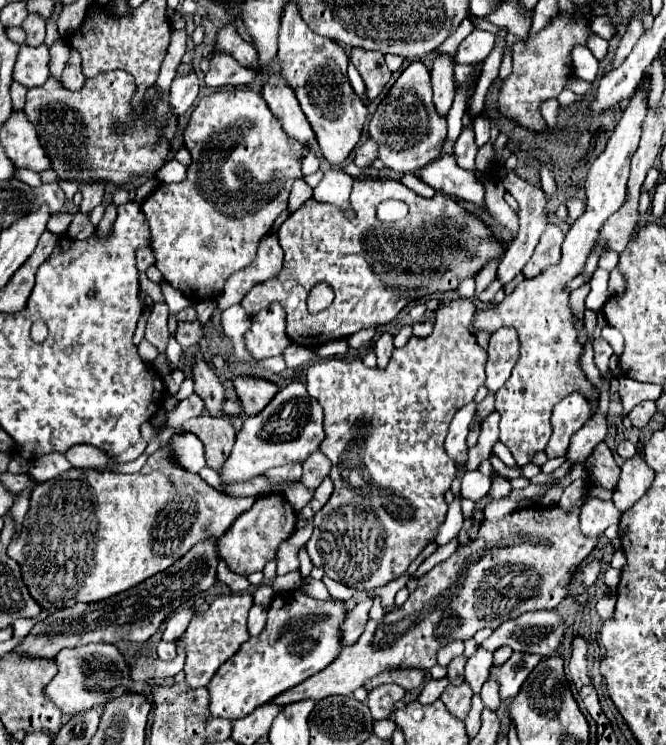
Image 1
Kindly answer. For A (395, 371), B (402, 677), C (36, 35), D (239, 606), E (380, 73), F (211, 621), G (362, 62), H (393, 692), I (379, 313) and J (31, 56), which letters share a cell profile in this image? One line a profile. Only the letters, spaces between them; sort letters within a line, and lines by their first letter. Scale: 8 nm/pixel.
A
B
C
D F
E G
H
I
J

